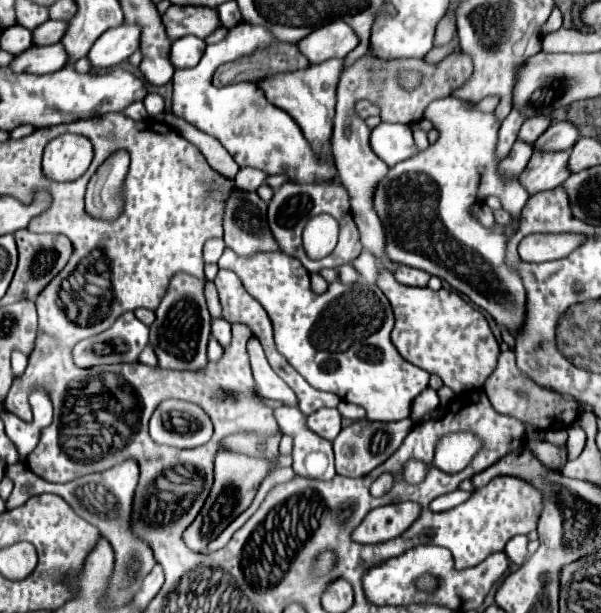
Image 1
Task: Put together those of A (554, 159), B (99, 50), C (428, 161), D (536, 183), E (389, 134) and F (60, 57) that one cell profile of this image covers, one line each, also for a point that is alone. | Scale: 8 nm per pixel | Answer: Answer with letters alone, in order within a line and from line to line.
A D
B
C
E
F

